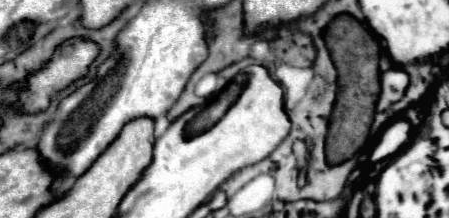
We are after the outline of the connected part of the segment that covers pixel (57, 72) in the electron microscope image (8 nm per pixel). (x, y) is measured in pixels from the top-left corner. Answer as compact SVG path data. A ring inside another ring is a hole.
M73 39L73 41L63 43L63 45L57 49L55 57L53 57L39 73L35 73L35 75L29 77L29 91L27 91L27 93L21 93L21 99L19 99L17 107L19 107L21 111L25 111L25 113L45 111L45 109L49 107L51 97L53 97L57 91L65 89L69 83L73 83L75 79L79 79L79 77L83 77L83 75L87 73L89 65L91 65L91 61L97 57L97 53L99 53L99 47L97 47L93 41Z

